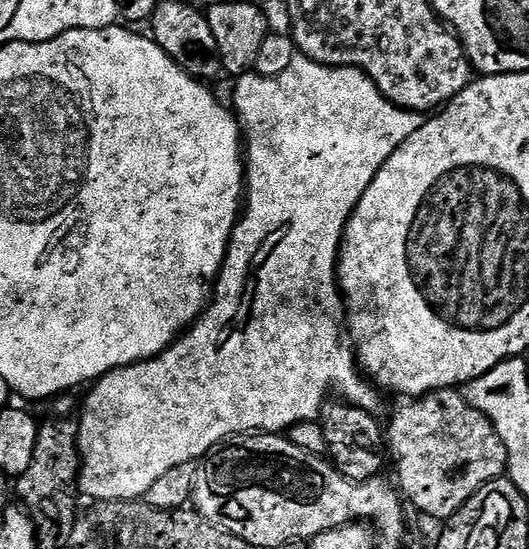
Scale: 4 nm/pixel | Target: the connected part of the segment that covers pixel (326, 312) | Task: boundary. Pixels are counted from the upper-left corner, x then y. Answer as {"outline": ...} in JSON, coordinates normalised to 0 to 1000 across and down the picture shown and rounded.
{"outline":[[[563,104],[554,109],[550,118],[543,118],[543,126],[535,126],[535,133],[527,133],[520,140],[505,140],[503,137],[488,137],[484,133],[469,133],[454,138],[446,146],[448,151],[440,158],[440,188],[437,195],[452,211],[454,230],[459,233],[461,251],[467,255],[467,361],[459,370],[459,383],[454,399],[448,401],[448,415],[440,421],[440,432],[433,441],[433,459],[425,470],[423,483],[418,485],[418,499],[410,505],[406,517],[406,536],[401,539],[399,550],[389,557],[382,576],[355,597],[336,616],[333,625],[325,625],[310,643],[295,647],[289,654],[272,654],[268,661],[250,661],[246,668],[227,668],[216,676],[204,676],[200,683],[191,685],[166,707],[168,721],[161,727],[161,736],[153,741],[153,763],[149,761],[149,776],[146,787],[149,789],[149,811],[153,812],[153,871],[149,874],[149,894],[155,903],[170,902],[176,913],[227,913],[231,909],[248,909],[253,913],[265,911],[282,893],[285,883],[293,883],[293,876],[301,876],[301,869],[308,869],[308,862],[318,862],[323,854],[331,854],[331,847],[346,847],[348,843],[372,843],[386,838],[388,831],[410,812],[412,807],[422,807],[429,800],[454,796],[465,789],[539,789],[548,778],[561,770],[590,770],[605,765],[611,756],[607,740],[614,734],[614,725],[622,719],[622,710],[639,698],[645,703],[645,719],[654,736],[686,745],[701,760],[709,760],[716,767],[728,767],[739,756],[739,734],[726,727],[722,707],[715,705],[703,690],[692,687],[679,674],[679,656],[671,645],[671,634],[665,623],[652,621],[645,632],[645,603],[648,610],[648,597],[656,588],[656,561],[648,550],[648,539],[641,521],[641,466],[645,461],[645,448],[652,432],[652,419],[660,408],[660,397],[667,393],[667,384],[679,373],[682,361],[716,315],[726,301],[756,270],[767,260],[779,246],[792,237],[800,217],[794,208],[769,202],[764,195],[749,195],[713,157],[699,148],[698,138],[688,129],[675,128],[673,122],[614,122],[607,115],[599,115],[592,107]]]}

